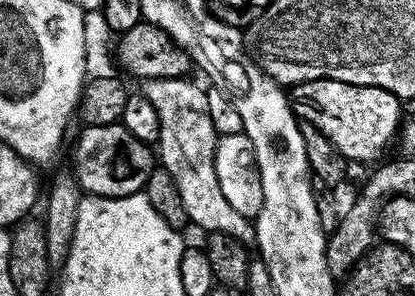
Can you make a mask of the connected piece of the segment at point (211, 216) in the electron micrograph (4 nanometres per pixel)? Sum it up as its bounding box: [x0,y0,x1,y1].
[140,77,255,243]

